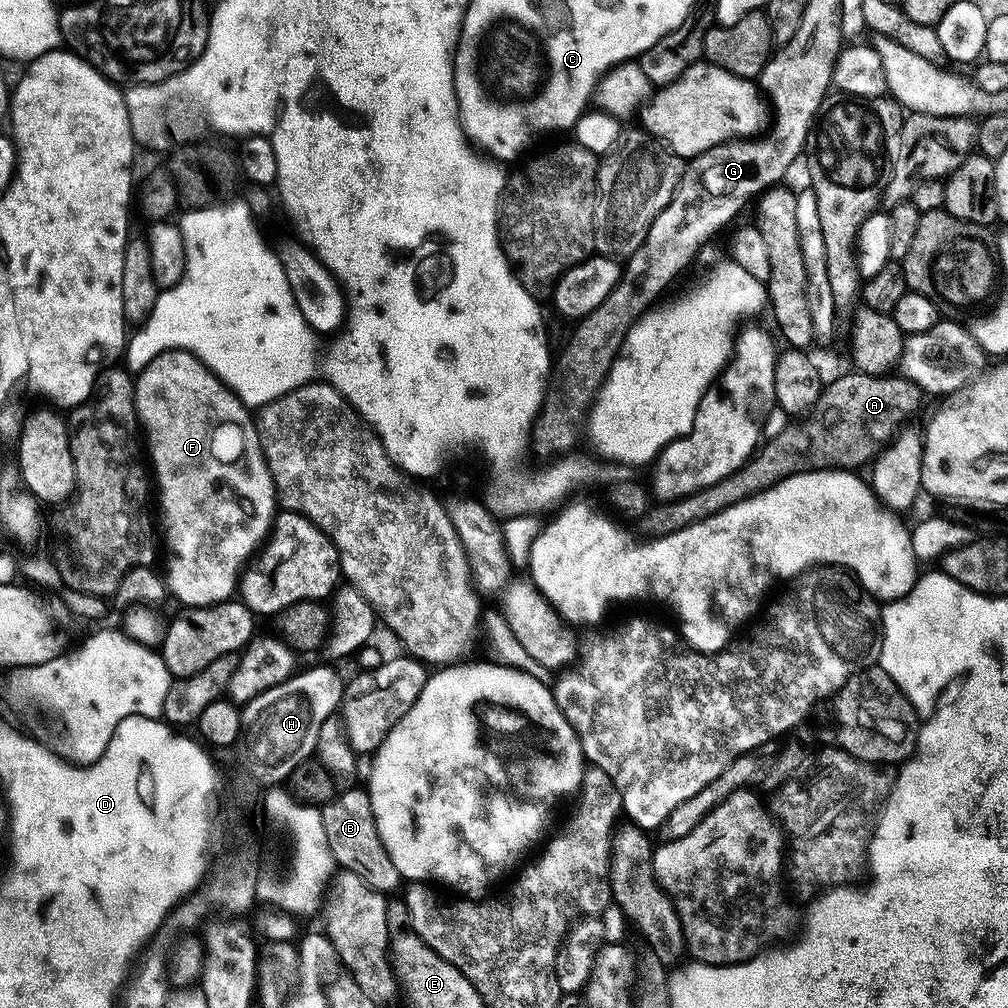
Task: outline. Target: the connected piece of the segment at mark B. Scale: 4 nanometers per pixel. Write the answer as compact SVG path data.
M352 786L341 791L319 809L318 818L322 822L322 830L326 830L330 854L343 871L358 874L358 878L366 881L376 892L391 894L396 887L401 887L402 874L396 864L390 862L388 848L382 846L380 825L374 822L372 813L372 798L363 787Z

